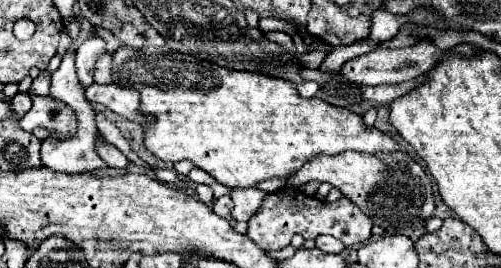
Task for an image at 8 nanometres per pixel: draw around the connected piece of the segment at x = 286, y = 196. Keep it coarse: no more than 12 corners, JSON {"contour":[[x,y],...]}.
{"contour":[[285,186],[265,196],[245,234],[273,252],[295,234],[371,238],[353,202],[323,202]]}

